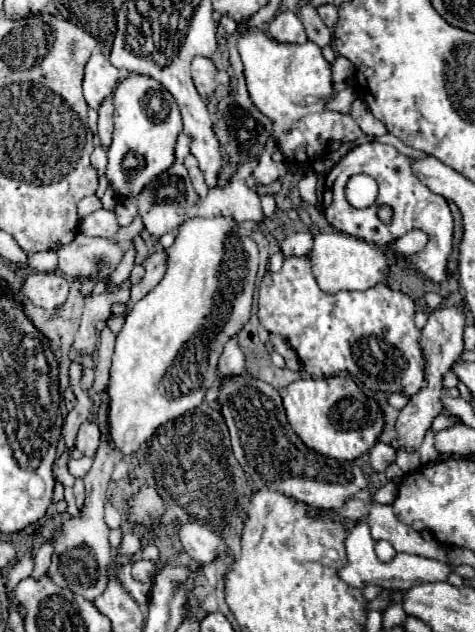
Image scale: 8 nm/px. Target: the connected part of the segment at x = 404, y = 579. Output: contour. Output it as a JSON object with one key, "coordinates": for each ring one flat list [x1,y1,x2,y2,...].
{"coordinates":[[354,525,350,535,346,537,346,565,338,571,338,577,352,585,352,587,366,587,366,585,380,585,388,589,408,589,420,583,434,583,434,581,446,581,452,573,452,567,448,563,440,563,434,559,398,553,392,561,382,563,374,553,374,539,368,533,368,525]]}

